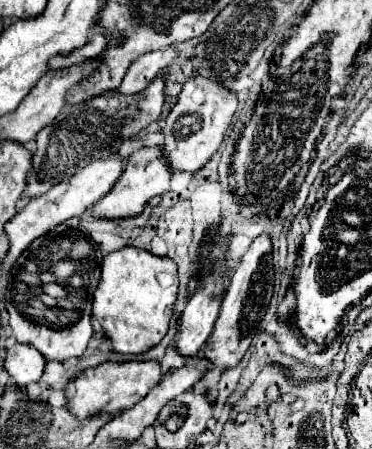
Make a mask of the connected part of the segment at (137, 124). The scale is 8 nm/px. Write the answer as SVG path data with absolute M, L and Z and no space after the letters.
M165 75L157 77L157 81L153 81L145 93L125 97L109 91L101 97L83 101L81 105L63 107L55 121L43 127L35 137L31 173L27 175L27 187L21 199L31 199L49 191L57 181L61 181L61 177L69 177L73 169L81 169L81 165L87 165L93 157L107 157L121 145L121 139L133 139L149 123L157 121L163 107L163 79Z

